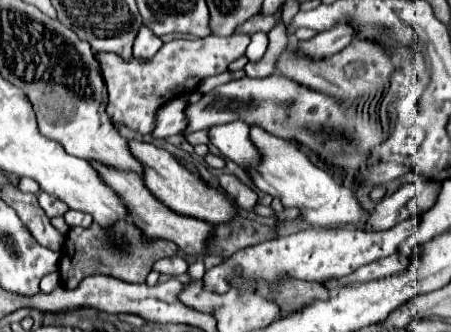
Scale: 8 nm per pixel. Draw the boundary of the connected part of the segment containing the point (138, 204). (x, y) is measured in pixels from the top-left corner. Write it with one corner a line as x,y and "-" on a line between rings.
91,161
89,163
101,177
101,181
105,185
109,185
121,199
123,199
123,205
127,207
127,213
131,217
131,221
145,233
149,235
151,239
167,239
167,241
173,241
175,245
179,245
179,249
195,259
195,255
203,257
203,245
205,241
211,237
213,233
213,227
205,221
199,221
199,219
193,219
193,217
185,217
185,215
177,215
173,213
169,207
165,207
163,203
159,203
149,191
147,187
143,185
143,179
139,173
135,171
117,171
115,167
109,167
109,165
103,165
99,161

